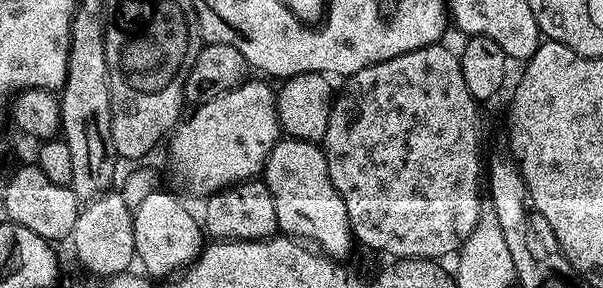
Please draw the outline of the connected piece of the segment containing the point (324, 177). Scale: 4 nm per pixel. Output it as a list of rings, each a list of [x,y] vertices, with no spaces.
[[[277,139],[268,156],[268,163],[262,169],[262,176],[274,198],[281,233],[291,234],[305,241],[313,240],[308,242],[332,258],[344,256],[351,250],[354,235],[346,202],[342,202],[330,178],[323,151],[311,139]]]

